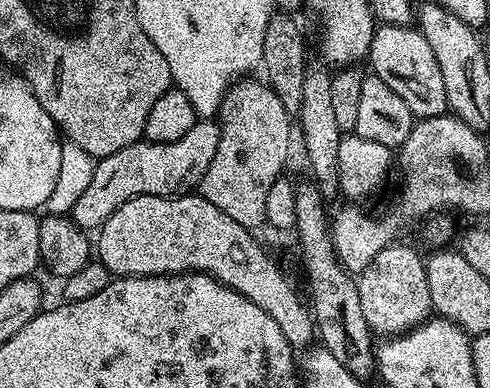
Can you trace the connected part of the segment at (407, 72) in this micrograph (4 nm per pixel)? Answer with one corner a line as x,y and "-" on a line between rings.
377,25
372,43
368,49
367,65
372,65
371,73
387,84
393,92
398,92
406,100
406,108
417,119
433,118
448,110
445,81
441,69
430,48
426,36
412,26

